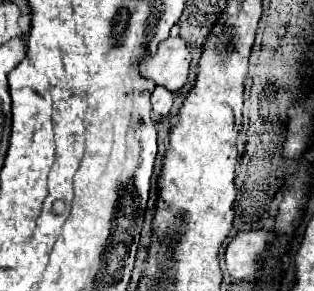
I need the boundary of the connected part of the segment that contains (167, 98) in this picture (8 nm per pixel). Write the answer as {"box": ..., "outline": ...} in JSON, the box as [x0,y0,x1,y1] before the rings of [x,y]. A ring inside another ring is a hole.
{"box":[152,87,174,117],"outline":[[[156,87],[156,91],[152,93],[152,107],[154,107],[154,111],[160,113],[162,117],[166,117],[170,107],[172,107],[172,103],[174,103],[174,93],[166,91],[164,87]]]}

